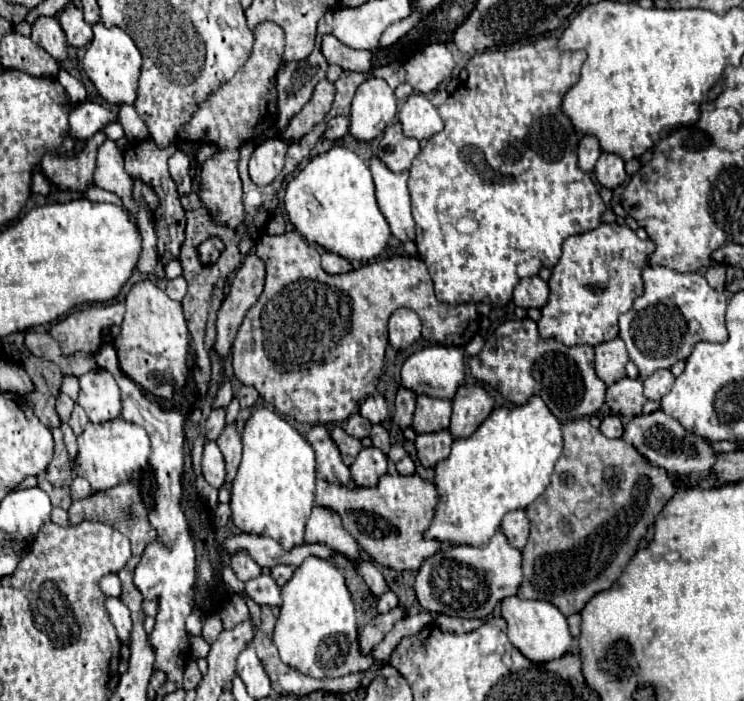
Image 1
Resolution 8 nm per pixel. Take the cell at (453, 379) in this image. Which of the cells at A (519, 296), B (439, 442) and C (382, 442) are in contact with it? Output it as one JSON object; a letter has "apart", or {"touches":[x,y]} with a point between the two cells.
{"A":"apart","B":"apart","C":"apart"}

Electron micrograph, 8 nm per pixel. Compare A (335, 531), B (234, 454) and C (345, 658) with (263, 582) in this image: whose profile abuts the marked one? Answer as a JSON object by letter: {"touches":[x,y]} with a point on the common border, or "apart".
{"A":"apart","B":"apart","C":{"touches":[280,597]}}

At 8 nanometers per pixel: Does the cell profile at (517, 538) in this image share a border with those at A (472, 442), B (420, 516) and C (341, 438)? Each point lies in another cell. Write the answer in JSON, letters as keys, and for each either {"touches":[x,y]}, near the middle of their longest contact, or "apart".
{"A":{"touches":[504,515]},"B":"apart","C":"apart"}

